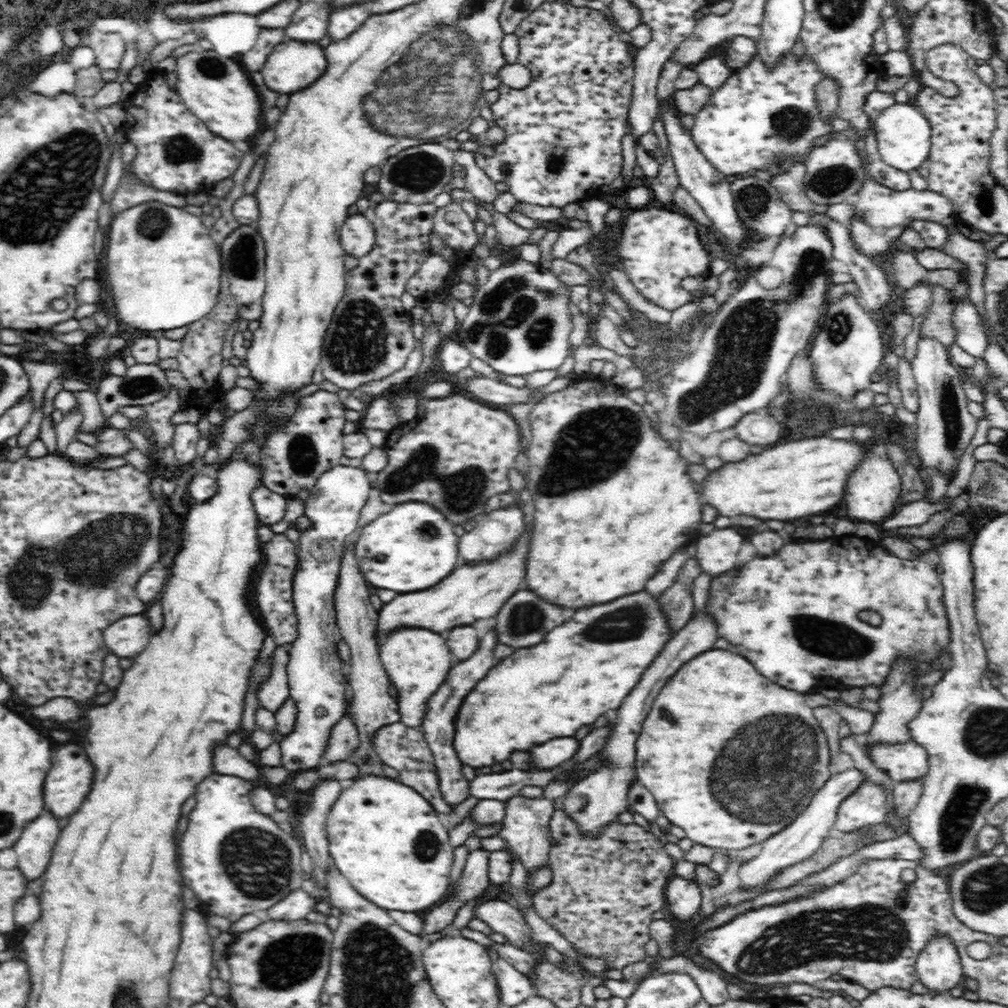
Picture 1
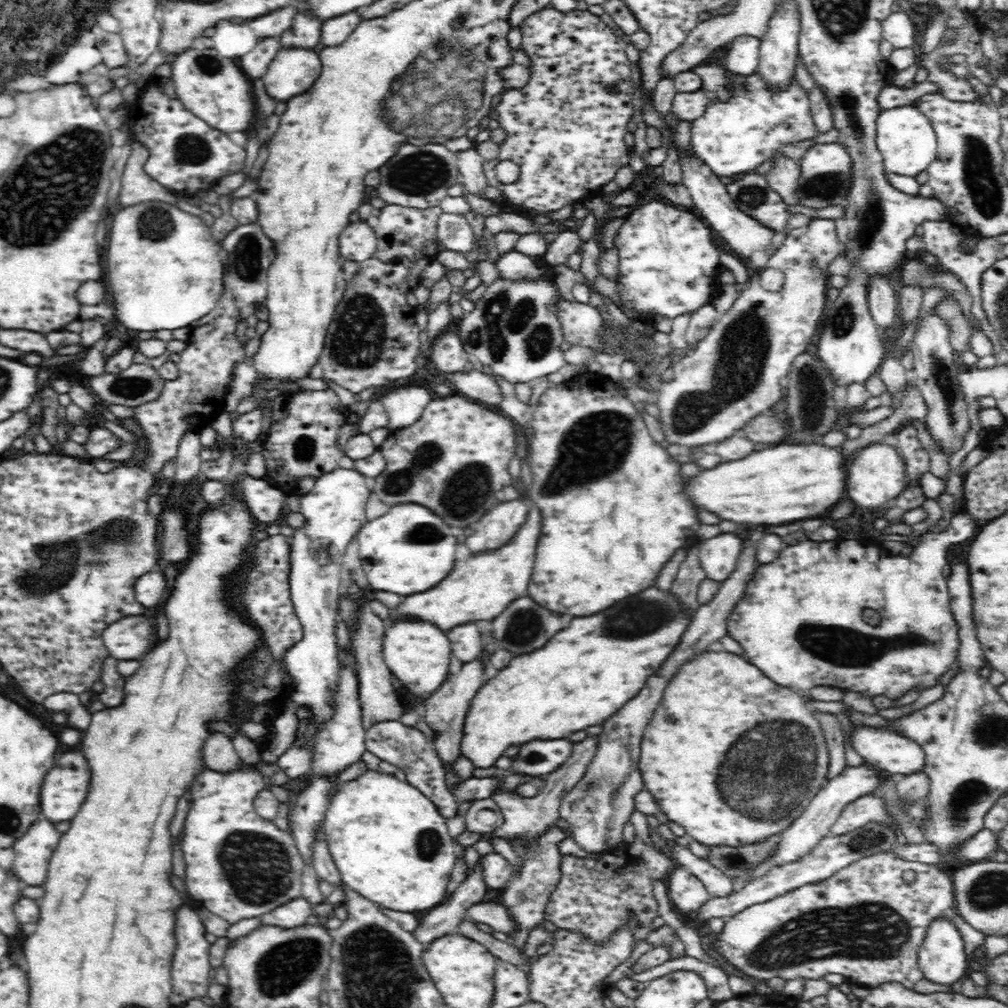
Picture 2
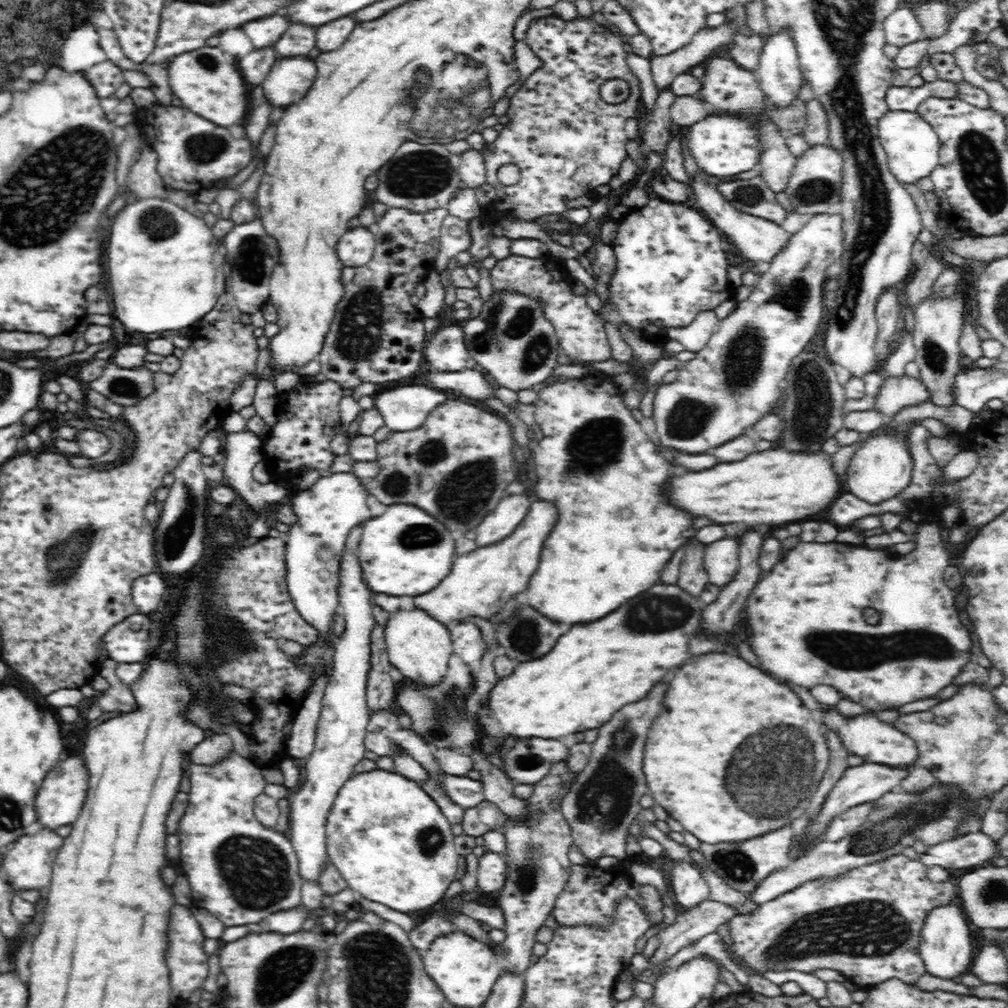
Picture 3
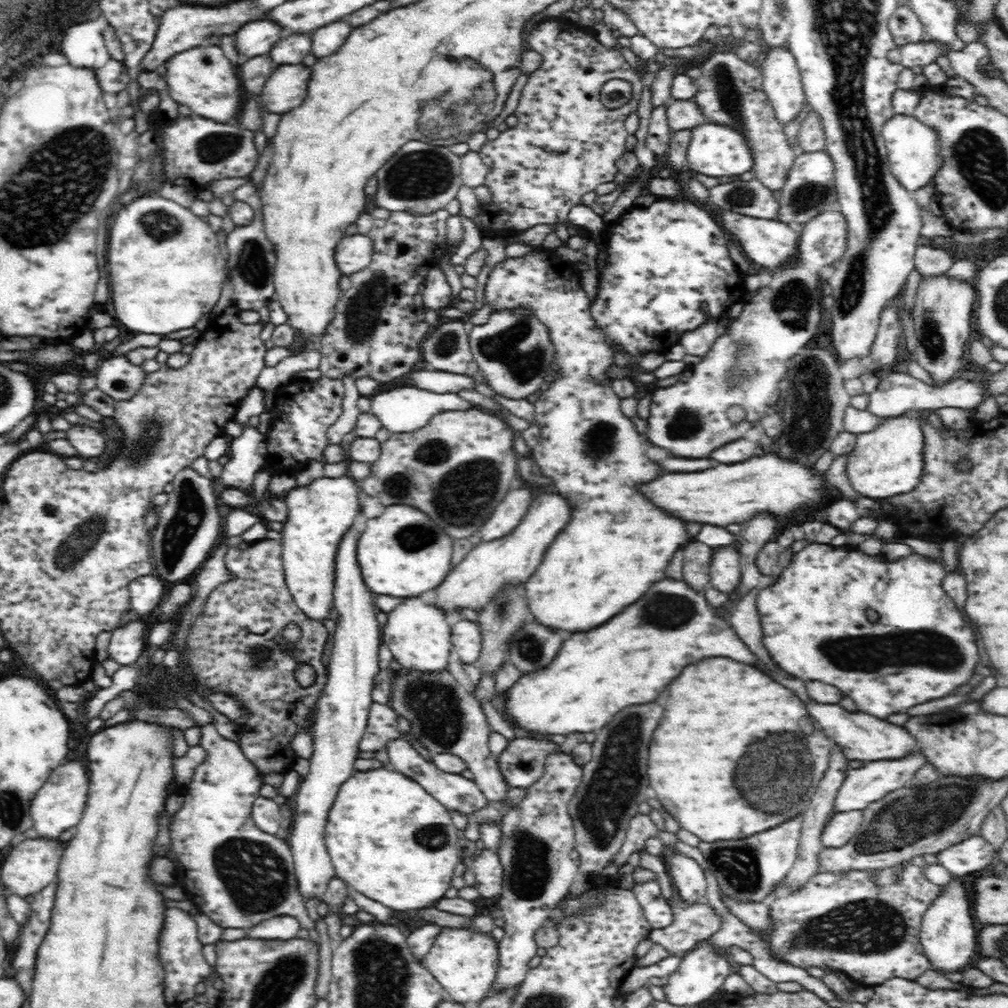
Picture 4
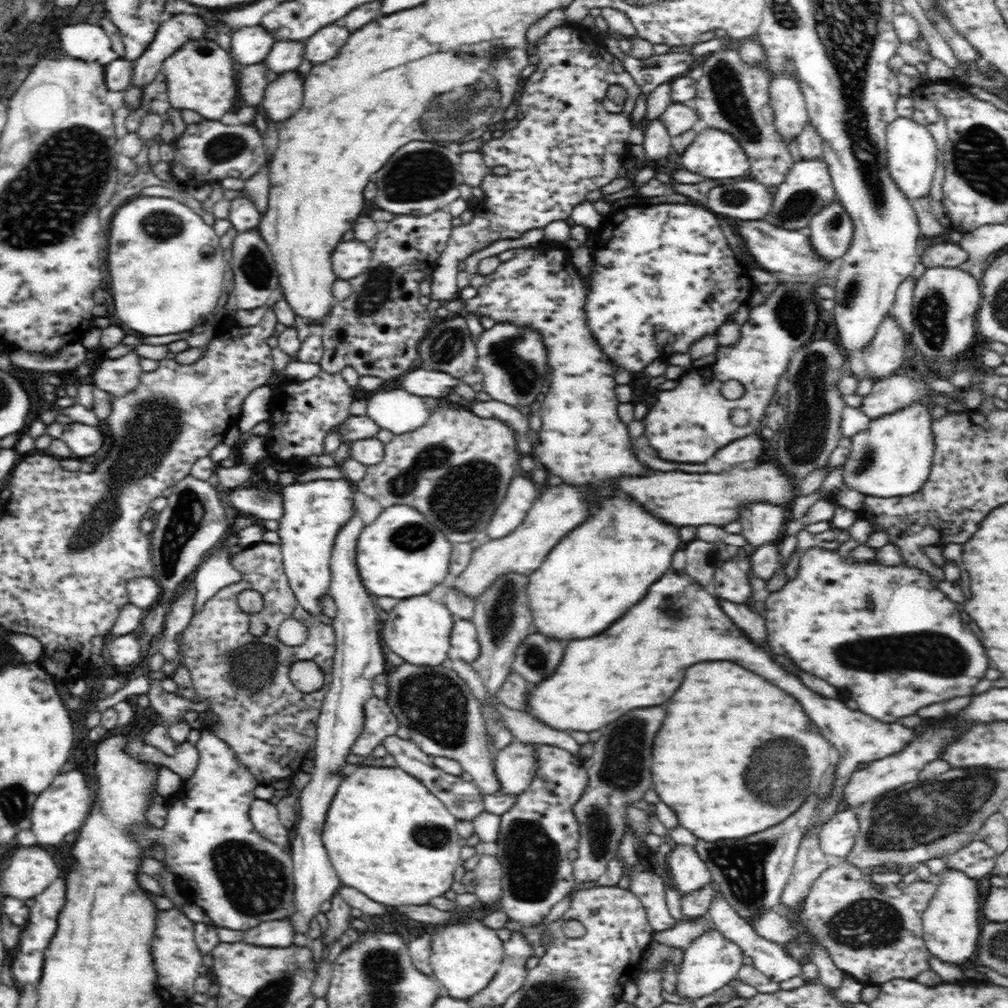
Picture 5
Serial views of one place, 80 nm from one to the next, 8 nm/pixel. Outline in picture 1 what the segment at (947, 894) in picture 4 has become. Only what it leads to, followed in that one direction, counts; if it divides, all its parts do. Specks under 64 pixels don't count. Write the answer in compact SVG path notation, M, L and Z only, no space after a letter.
M938 933L919 952L915 964L918 980L930 991L949 991L962 984L961 955L952 937Z

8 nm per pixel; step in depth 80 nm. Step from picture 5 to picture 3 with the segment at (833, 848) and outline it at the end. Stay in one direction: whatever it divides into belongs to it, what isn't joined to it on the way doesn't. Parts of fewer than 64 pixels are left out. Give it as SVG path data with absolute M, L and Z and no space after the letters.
M876 802L874 804L858 804L857 807L852 807L848 811L843 812L829 824L822 839L826 841L838 841L847 838L854 831L858 831L858 828L866 822L870 813L873 813L875 805Z

